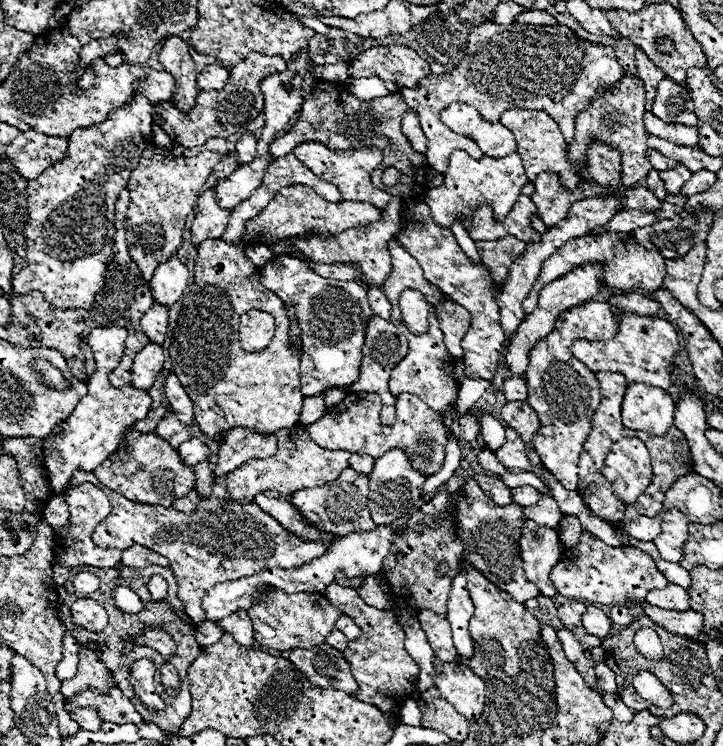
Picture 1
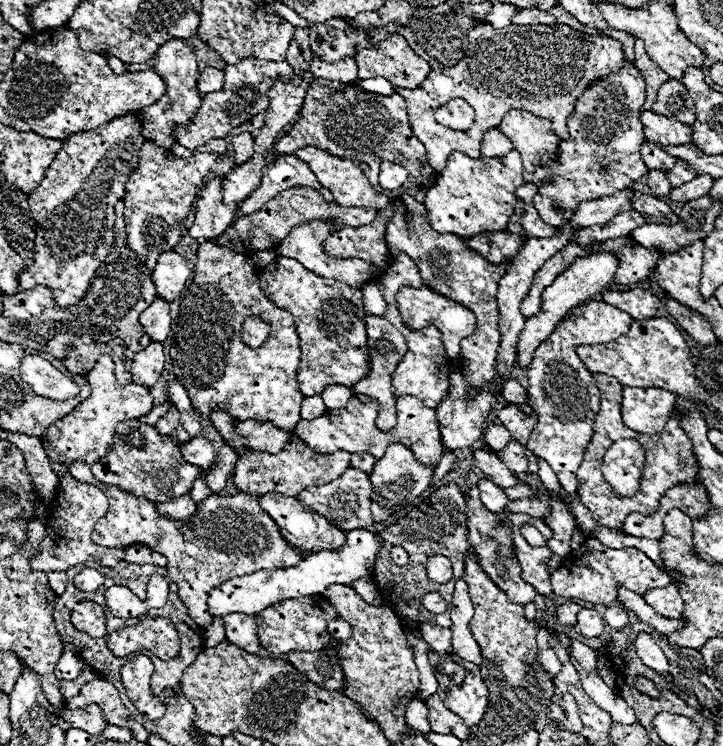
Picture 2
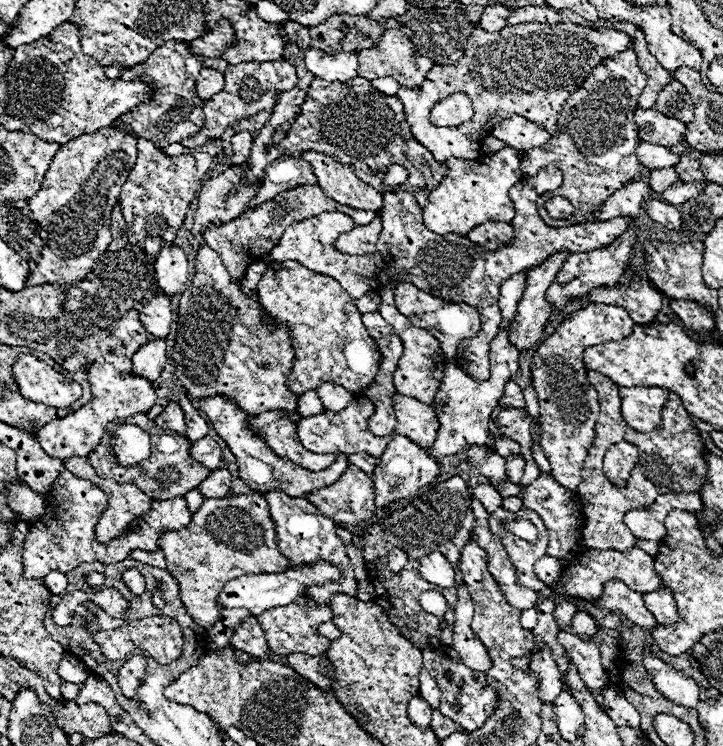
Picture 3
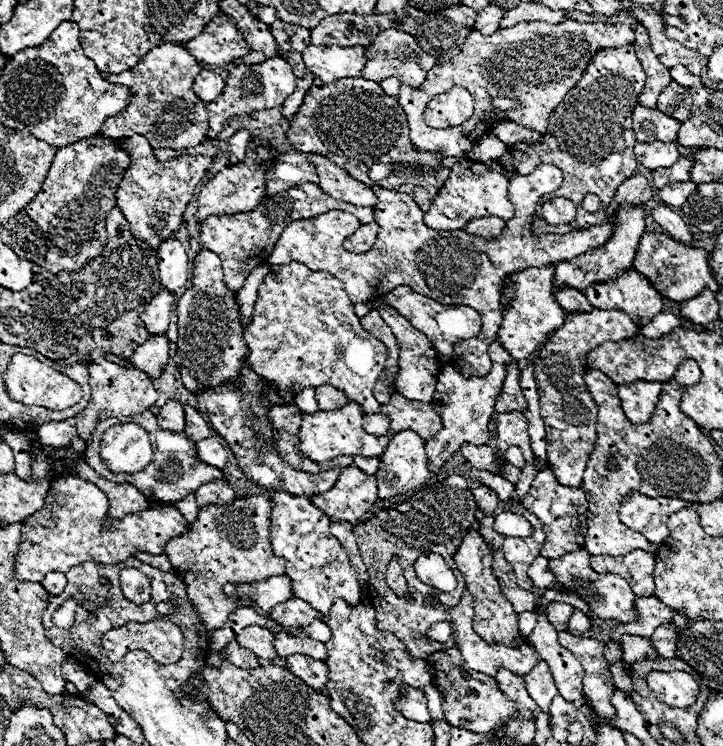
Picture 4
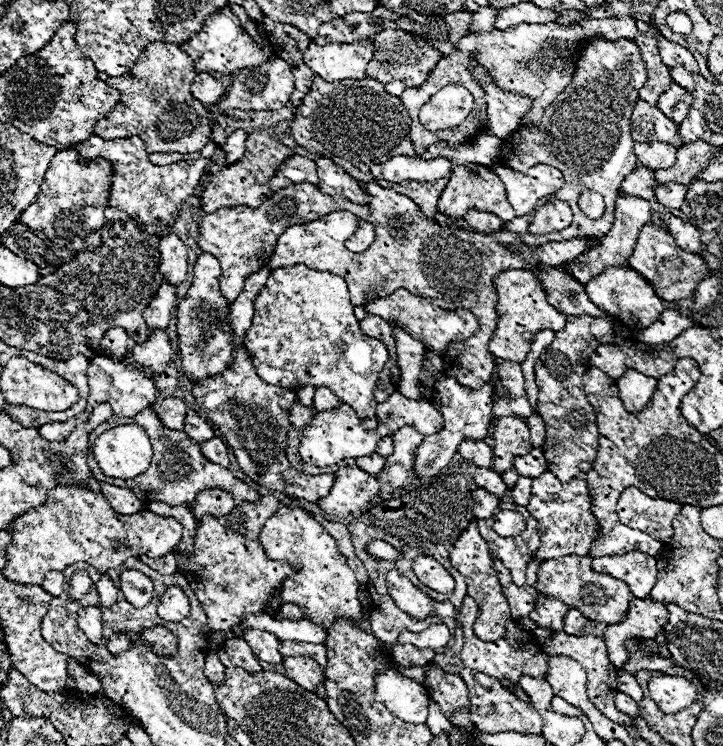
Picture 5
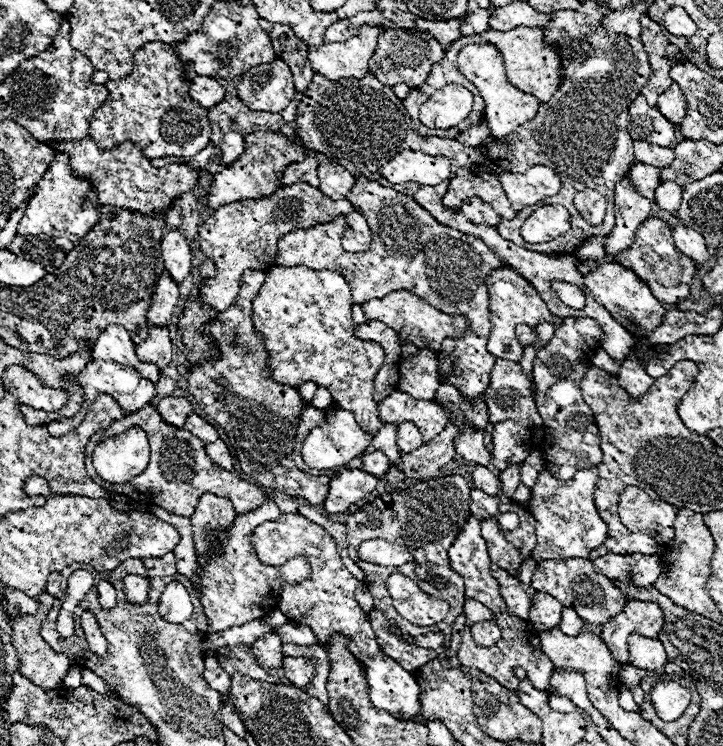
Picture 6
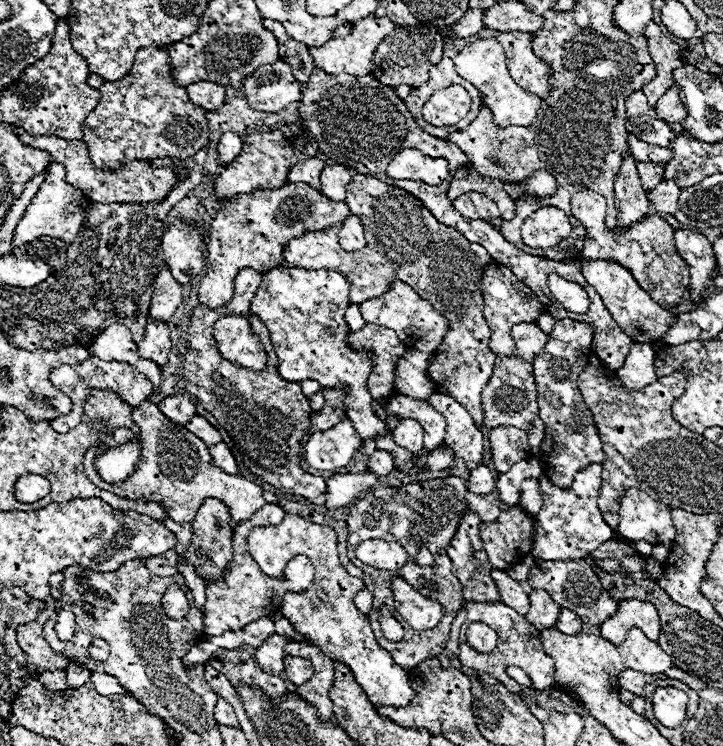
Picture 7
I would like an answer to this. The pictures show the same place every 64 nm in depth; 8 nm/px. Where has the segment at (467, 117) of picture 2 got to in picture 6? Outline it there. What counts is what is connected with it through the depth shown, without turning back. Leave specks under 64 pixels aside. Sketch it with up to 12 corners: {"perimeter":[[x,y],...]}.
{"perimeter":[[444,86],[420,108],[432,130],[454,128],[470,114],[472,94]]}

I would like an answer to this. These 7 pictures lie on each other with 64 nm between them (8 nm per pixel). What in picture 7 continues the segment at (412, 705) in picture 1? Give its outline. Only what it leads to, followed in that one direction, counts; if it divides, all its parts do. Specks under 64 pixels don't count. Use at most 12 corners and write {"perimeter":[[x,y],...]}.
{"perimeter":[[286,514],[248,550],[290,548],[316,566],[280,612],[348,664],[374,706],[408,706],[408,672],[376,642],[332,528]]}

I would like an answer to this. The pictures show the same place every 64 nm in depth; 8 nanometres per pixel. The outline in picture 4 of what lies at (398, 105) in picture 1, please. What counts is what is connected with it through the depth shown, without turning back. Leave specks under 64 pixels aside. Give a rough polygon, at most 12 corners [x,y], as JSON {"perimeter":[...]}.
{"perimeter":[[314,78],[288,144],[372,186],[372,164],[426,212],[458,162],[418,152],[374,80]]}

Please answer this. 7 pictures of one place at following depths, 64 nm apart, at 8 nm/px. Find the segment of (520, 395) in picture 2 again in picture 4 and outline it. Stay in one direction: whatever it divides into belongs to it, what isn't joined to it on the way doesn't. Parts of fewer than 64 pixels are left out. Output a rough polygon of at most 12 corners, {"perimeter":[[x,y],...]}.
{"perimeter":[[510,364],[496,412],[526,412],[518,366]]}

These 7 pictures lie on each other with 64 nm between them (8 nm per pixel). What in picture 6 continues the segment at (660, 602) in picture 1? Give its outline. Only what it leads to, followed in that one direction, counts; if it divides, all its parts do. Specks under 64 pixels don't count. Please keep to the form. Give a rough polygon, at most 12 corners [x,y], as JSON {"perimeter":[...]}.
{"perimeter":[[628,600],[602,626],[614,660],[629,661],[627,640],[658,638],[664,614],[656,602]]}

